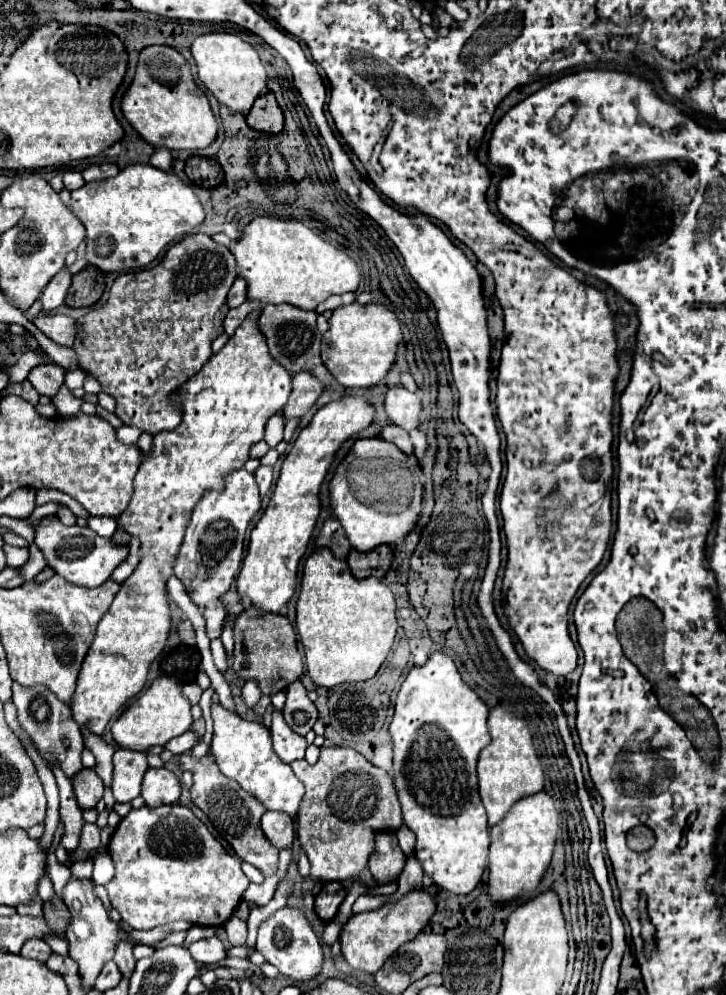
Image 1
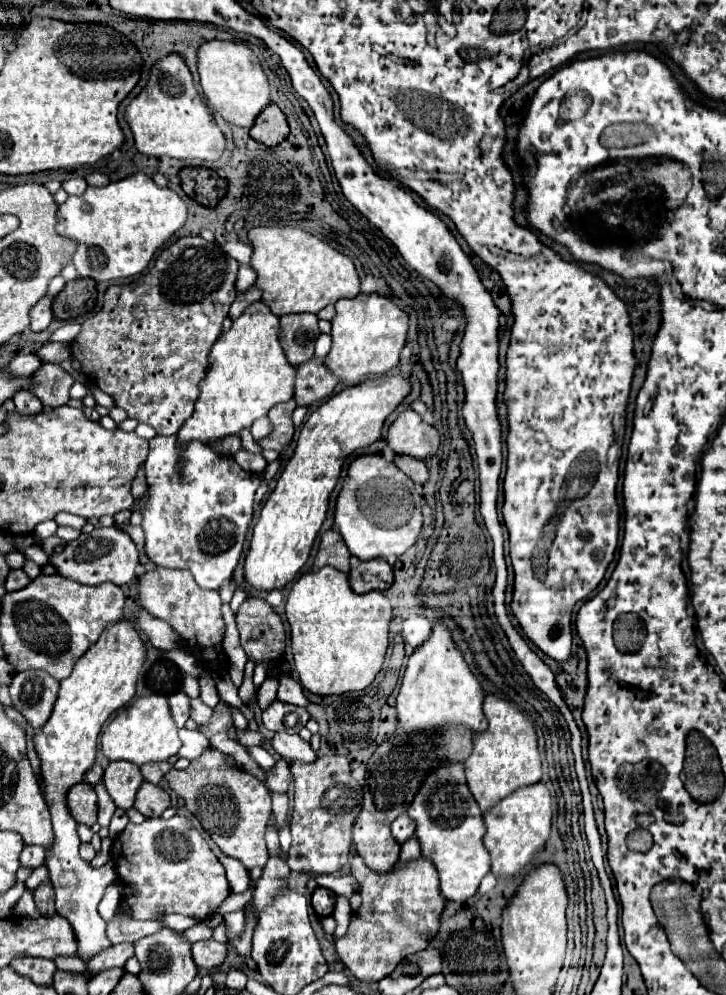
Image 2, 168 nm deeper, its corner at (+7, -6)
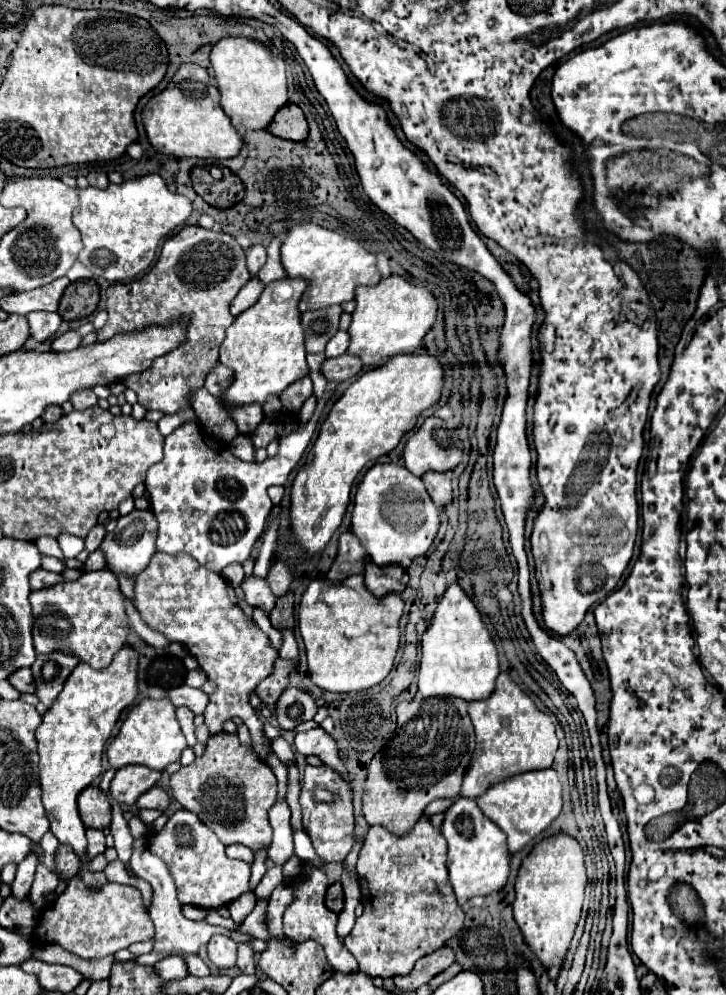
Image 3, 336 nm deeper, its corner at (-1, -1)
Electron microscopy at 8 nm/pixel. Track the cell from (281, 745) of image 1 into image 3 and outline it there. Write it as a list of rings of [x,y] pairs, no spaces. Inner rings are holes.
[[[315,727],[315,729],[307,731],[307,733],[297,733],[295,749],[299,753],[303,753],[303,755],[317,755],[331,769],[337,769],[341,773],[349,773],[345,769],[343,761],[339,759],[335,739],[329,733],[325,733],[321,727]]]

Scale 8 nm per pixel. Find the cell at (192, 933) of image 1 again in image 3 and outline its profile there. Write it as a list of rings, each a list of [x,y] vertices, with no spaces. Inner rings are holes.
[[[245,893],[245,895],[241,895],[239,899],[235,899],[235,901],[231,901],[229,903],[229,911],[231,911],[231,917],[237,921],[237,923],[241,923],[251,911],[253,911],[253,907],[255,907],[255,901],[257,901],[257,897],[255,897],[255,893]]]

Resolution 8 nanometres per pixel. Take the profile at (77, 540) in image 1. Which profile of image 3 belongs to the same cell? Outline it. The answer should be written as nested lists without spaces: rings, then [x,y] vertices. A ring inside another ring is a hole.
[[[133,509],[133,513],[121,517],[117,523],[117,529],[113,533],[107,533],[99,547],[107,559],[107,567],[113,573],[121,571],[131,577],[141,573],[155,553],[155,527],[157,523],[155,523],[155,515],[151,515],[151,509],[145,509],[145,511]]]

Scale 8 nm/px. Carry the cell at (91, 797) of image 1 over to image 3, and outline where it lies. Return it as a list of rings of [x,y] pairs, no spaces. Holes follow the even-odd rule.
[[[87,787],[79,795],[79,813],[87,829],[107,829],[111,825],[111,803],[99,787]]]

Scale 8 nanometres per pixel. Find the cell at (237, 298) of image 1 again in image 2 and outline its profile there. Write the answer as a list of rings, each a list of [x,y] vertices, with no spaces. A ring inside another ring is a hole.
[[[245,264],[239,268],[239,274],[237,274],[237,294],[243,294],[247,292],[251,286],[255,284],[255,272]]]

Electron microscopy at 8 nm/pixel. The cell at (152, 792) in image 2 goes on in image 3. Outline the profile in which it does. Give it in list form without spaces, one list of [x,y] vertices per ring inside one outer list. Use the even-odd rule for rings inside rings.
[[[151,787],[147,793],[143,793],[139,799],[137,799],[137,803],[135,803],[139,809],[159,809],[159,811],[163,811],[163,809],[167,809],[167,805],[169,805],[169,795],[161,789],[161,787]]]

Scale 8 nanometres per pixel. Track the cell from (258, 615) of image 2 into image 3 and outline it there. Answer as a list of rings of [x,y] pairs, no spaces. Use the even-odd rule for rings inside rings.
[[[249,575],[241,583],[241,589],[243,589],[245,599],[251,607],[259,607],[265,613],[269,613],[275,607],[275,595],[271,593],[267,579],[261,579],[257,575]]]

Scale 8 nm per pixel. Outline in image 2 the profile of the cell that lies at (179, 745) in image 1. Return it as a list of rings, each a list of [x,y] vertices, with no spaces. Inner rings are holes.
[[[181,728],[179,730],[179,738],[183,742],[183,746],[179,748],[177,756],[179,758],[187,758],[187,760],[195,760],[203,754],[203,750],[209,748],[209,740],[199,732],[199,730],[187,730]]]

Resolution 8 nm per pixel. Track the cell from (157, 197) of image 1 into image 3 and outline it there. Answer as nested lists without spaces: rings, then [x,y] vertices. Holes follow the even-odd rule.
[[[159,175],[109,185],[107,189],[79,189],[79,207],[73,213],[73,223],[81,231],[83,251],[79,261],[93,271],[95,277],[105,277],[109,283],[133,279],[147,269],[157,253],[157,245],[175,227],[183,225],[191,215],[191,201],[171,193]]]

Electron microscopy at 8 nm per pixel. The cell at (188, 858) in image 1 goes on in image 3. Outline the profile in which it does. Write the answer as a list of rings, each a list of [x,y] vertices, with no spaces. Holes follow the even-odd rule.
[[[179,809],[157,835],[149,837],[149,849],[167,863],[183,905],[191,903],[203,909],[215,909],[249,891],[251,865],[241,859],[229,859],[219,837],[187,809]]]

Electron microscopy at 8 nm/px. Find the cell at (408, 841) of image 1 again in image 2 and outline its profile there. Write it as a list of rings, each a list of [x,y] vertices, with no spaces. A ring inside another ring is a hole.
[[[401,814],[401,816],[391,824],[391,832],[393,832],[395,840],[397,840],[399,844],[403,844],[403,842],[407,842],[407,840],[413,836],[413,832],[415,832],[415,822],[413,822],[407,814]]]

